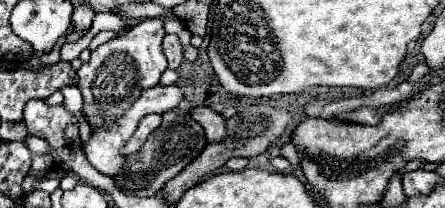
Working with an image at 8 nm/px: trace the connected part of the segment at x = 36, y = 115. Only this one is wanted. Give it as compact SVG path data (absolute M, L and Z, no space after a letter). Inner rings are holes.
M29 100L23 108L23 122L29 136L43 138L51 150L59 150L67 146L67 126L79 124L79 118L71 114L63 104L49 106L45 100Z

